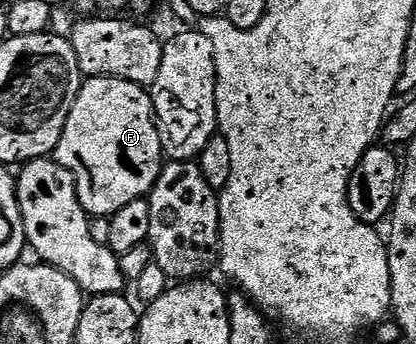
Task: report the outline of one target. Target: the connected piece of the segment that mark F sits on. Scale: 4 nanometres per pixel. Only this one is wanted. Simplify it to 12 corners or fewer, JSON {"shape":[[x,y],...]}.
{"shape":[[83,83],[64,142],[90,136],[86,215],[149,197],[164,167],[141,84]]}

